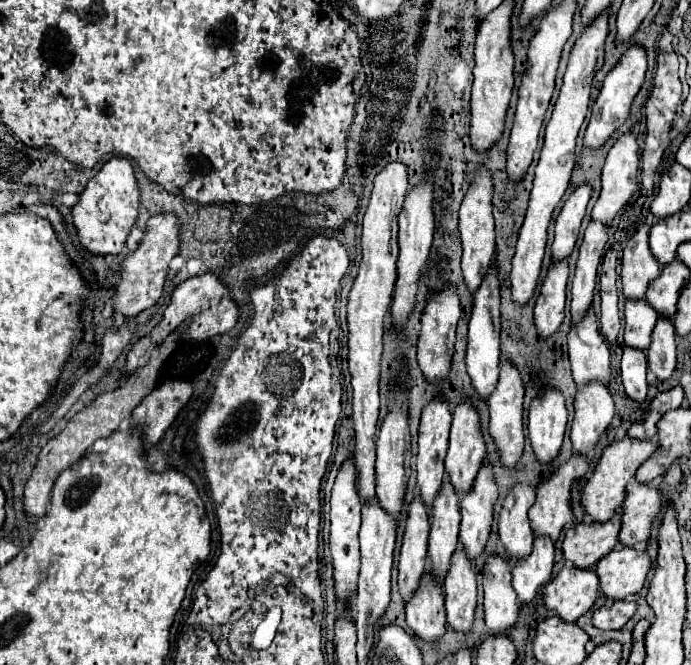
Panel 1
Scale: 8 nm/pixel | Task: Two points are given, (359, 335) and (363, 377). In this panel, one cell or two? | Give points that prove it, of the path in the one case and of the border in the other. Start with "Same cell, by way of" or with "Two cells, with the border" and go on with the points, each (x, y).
Same cell, by way of (363, 356)

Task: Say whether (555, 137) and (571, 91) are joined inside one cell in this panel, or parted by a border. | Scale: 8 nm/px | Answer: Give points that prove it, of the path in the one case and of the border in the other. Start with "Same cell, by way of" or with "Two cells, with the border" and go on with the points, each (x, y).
Same cell, by way of (565, 114)

